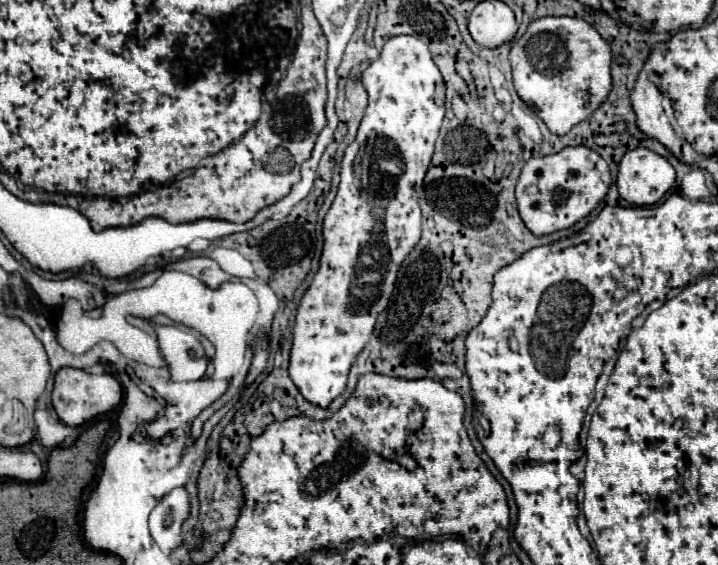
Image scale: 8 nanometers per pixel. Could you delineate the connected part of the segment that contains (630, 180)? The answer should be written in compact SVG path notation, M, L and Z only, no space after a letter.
M634 149L622 157L618 169L620 197L632 205L652 205L664 197L674 185L676 171L660 155L650 149Z

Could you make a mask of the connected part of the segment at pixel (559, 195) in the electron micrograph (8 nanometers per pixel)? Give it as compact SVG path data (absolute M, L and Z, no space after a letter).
M566 147L554 155L532 157L526 161L516 185L520 217L534 235L568 229L606 197L610 183L612 177L608 163L588 147Z

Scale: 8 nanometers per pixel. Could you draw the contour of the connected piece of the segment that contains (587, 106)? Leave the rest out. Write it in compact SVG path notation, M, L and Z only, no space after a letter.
M574 17L534 19L510 49L514 87L520 99L556 135L566 135L606 99L612 87L610 59L610 45L600 33L584 19Z

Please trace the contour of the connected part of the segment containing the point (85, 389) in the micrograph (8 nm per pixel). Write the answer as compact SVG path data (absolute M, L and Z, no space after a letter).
M62 367L54 379L52 405L58 413L58 417L66 425L78 427L78 425L90 421L92 417L96 417L100 413L108 413L114 407L118 407L118 403L122 401L122 393L124 393L122 385L112 375L92 375L92 373L86 373L82 369Z

